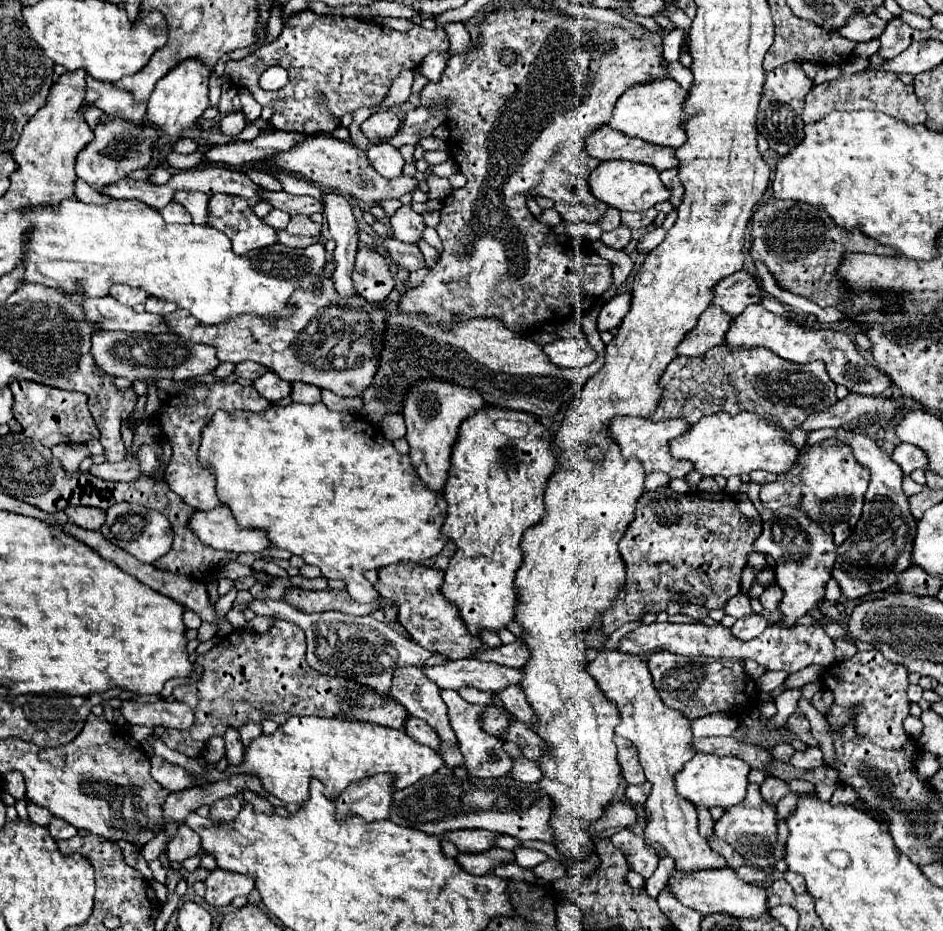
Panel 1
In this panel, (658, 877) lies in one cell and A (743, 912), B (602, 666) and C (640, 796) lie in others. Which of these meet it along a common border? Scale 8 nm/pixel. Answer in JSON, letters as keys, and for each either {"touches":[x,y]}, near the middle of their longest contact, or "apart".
{"A":{"touches":[670,877]},"B":{"touches":[672,858]},"C":"apart"}

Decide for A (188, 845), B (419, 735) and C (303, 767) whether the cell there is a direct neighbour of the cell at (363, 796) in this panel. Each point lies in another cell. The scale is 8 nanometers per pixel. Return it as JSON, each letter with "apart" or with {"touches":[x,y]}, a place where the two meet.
{"A":"apart","B":"apart","C":{"touches":[369,776]}}

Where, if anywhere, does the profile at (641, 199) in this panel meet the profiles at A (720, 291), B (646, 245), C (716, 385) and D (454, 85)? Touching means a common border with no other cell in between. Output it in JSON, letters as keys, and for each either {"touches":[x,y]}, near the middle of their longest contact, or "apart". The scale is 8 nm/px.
{"A":"apart","B":"apart","C":"apart","D":{"touches":[589,186]}}

